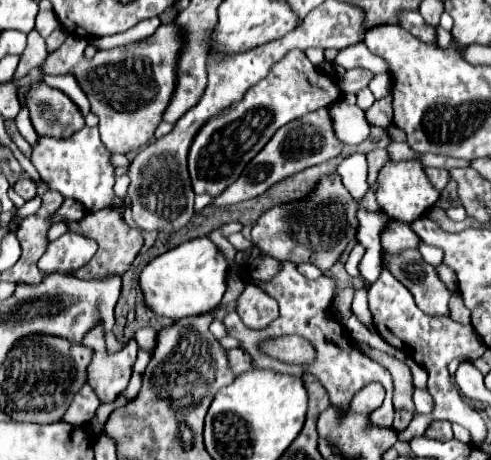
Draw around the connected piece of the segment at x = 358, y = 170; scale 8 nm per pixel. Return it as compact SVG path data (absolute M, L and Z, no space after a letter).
M352 153L348 157L344 157L340 163L338 163L338 173L342 175L342 183L346 185L346 189L356 197L360 199L366 189L368 189L368 183L366 183L366 155L364 153Z

